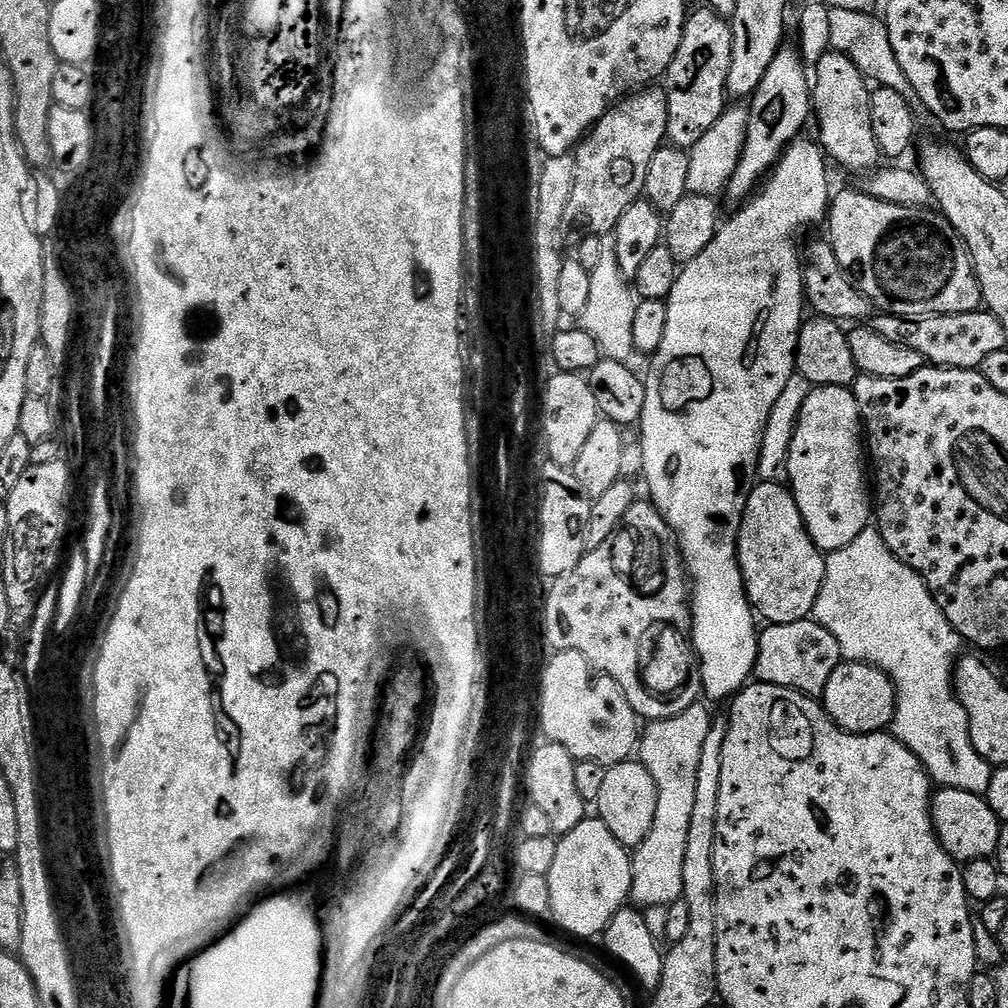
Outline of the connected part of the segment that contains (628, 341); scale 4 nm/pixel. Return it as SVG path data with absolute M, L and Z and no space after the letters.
M609 234L600 241L598 266L590 269L590 298L586 301L586 310L578 317L578 328L594 338L600 349L600 355L606 360L631 361L634 346L634 314L638 303L633 285L622 274L618 266L616 237Z

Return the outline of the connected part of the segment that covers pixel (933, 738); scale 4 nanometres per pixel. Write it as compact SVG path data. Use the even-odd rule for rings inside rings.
M875 526L862 530L862 534L858 534L850 546L827 553L824 565L826 574L816 599L814 619L830 630L830 634L834 634L845 661L873 664L892 679L892 685L896 688L896 713L892 719L891 735L902 741L920 759L937 785L985 795L994 770L974 750L970 742L969 716L955 693L955 661L964 641L954 626L950 626L938 602L934 602L926 582L922 582L913 568L906 566L906 562L892 553L890 546L882 542L880 529Z

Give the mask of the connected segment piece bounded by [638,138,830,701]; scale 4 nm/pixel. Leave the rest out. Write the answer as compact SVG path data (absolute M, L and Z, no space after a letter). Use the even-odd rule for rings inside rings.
M795 139L783 153L766 179L759 185L758 191L732 217L725 219L716 229L716 236L689 264L679 269L674 290L668 295L668 317L666 318L666 334L662 338L662 346L651 357L652 365L648 368L648 376L644 380L646 402L642 406L642 414L638 431L640 431L640 460L644 463L644 480L648 483L651 503L656 505L662 518L668 523L668 530L676 536L676 544L680 547L680 559L684 561L684 570L690 581L690 603L692 606L692 647L696 649L696 658L700 666L700 677L704 683L703 695L709 701L724 700L735 697L741 688L753 679L758 658L757 617L748 603L748 591L744 588L744 575L740 569L740 558L736 555L736 541L740 538L740 527L746 510L746 502L752 489L758 483L759 456L762 450L763 434L767 428L767 420L774 410L774 404L786 389L793 373L796 372L796 347L800 326L806 319L806 297L804 294L804 264L802 252L796 249L796 235L803 228L812 228L815 224L823 225L830 207L830 191L828 192L829 161L826 153L815 139Z

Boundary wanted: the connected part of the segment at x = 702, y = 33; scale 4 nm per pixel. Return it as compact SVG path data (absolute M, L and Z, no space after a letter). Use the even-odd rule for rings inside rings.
M702 6L684 22L682 42L674 62L666 73L668 94L667 139L677 148L691 150L698 138L706 134L718 122L726 107L726 74L730 74L730 50L732 49L732 25L725 17Z

